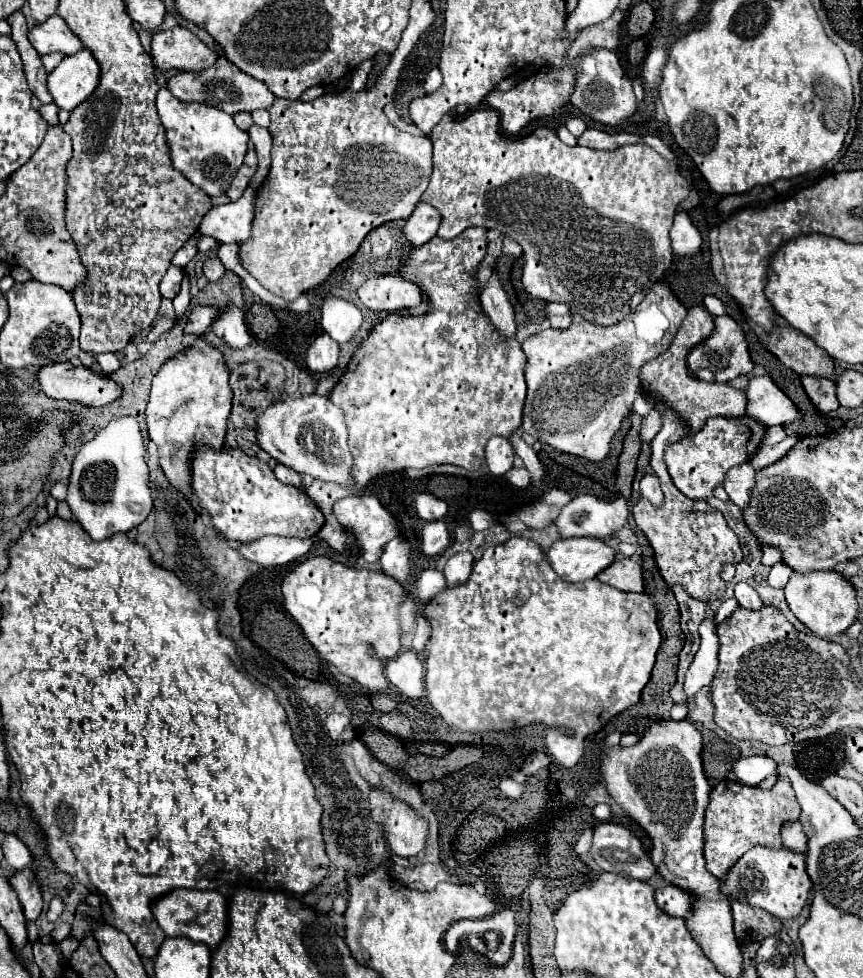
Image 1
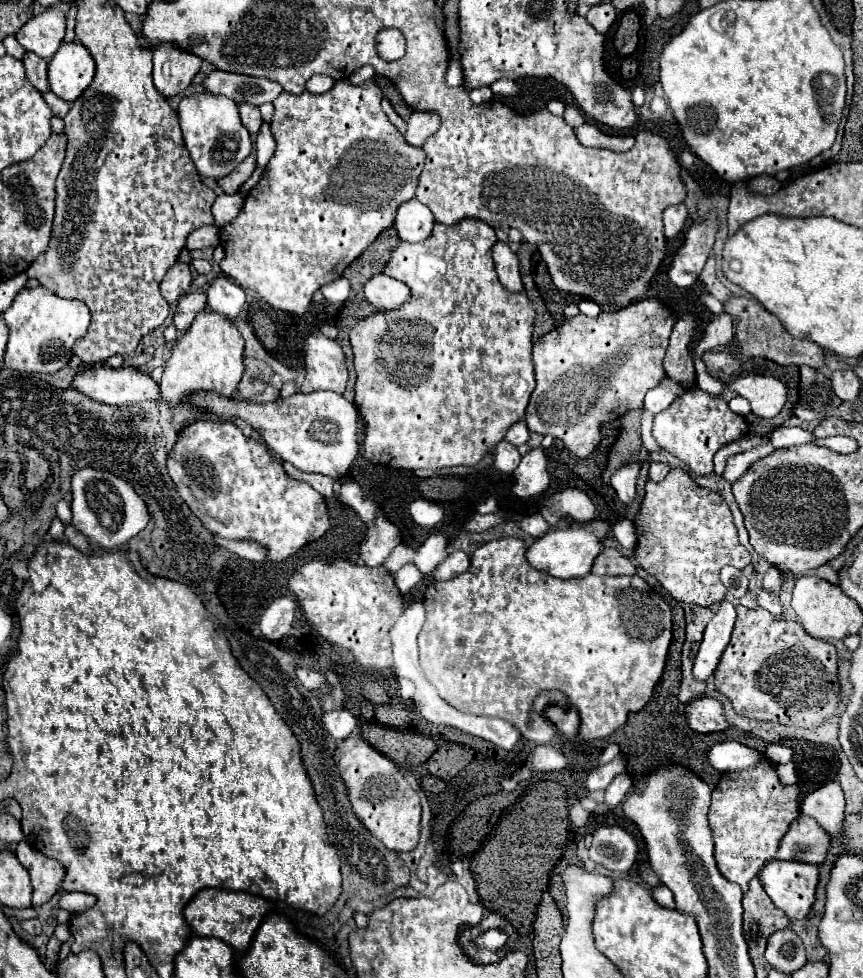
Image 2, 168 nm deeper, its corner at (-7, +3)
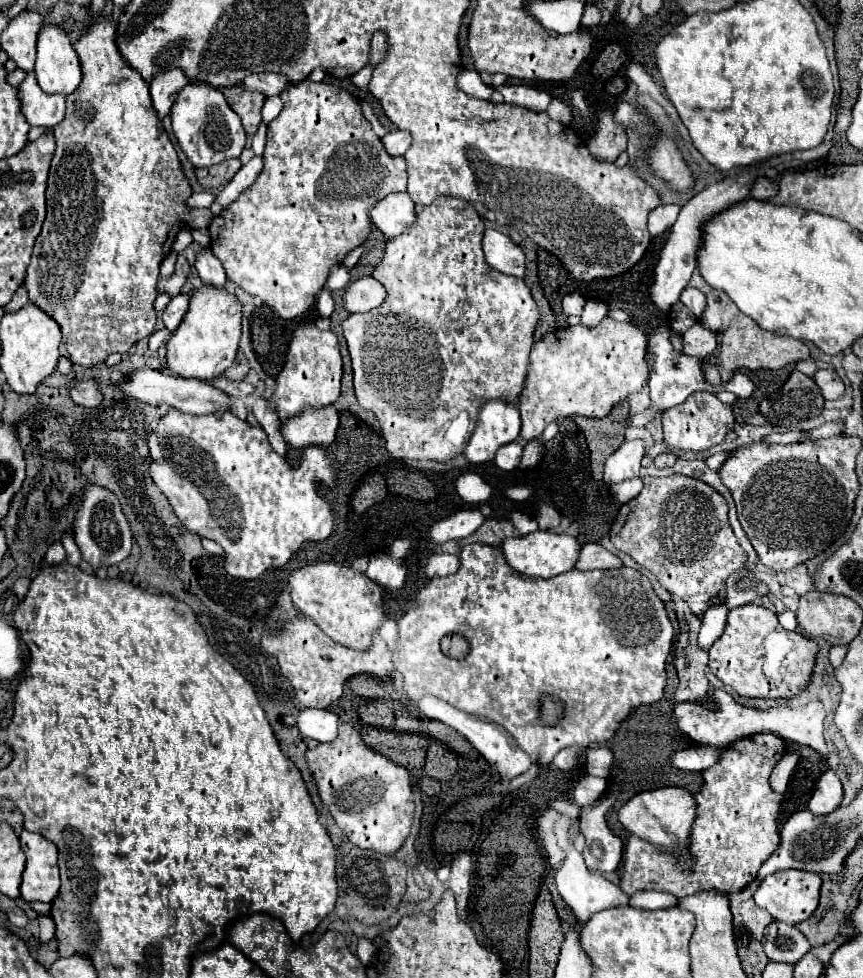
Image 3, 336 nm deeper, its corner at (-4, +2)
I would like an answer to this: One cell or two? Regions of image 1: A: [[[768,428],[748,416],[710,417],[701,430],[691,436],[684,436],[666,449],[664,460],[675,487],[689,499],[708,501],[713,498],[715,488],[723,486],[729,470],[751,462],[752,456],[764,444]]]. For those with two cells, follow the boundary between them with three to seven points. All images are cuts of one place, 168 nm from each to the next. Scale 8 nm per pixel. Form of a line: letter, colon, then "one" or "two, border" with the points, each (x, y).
A: one

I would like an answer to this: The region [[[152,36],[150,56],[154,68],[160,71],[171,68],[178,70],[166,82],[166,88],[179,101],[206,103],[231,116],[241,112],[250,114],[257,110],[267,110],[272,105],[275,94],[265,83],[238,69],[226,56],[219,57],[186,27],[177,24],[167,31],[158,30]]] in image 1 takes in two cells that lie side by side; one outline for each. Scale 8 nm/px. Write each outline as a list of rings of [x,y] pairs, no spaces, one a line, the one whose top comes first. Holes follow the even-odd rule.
[[[177,24],[167,31],[152,33],[151,53],[154,68],[160,71],[176,69],[178,71],[201,72],[213,67],[220,57],[201,39]]]
[[[221,56],[213,67],[201,72],[178,71],[166,82],[166,88],[181,102],[206,103],[231,116],[241,112],[250,114],[257,110],[267,110],[275,99],[275,94],[265,83],[238,69],[226,56]]]

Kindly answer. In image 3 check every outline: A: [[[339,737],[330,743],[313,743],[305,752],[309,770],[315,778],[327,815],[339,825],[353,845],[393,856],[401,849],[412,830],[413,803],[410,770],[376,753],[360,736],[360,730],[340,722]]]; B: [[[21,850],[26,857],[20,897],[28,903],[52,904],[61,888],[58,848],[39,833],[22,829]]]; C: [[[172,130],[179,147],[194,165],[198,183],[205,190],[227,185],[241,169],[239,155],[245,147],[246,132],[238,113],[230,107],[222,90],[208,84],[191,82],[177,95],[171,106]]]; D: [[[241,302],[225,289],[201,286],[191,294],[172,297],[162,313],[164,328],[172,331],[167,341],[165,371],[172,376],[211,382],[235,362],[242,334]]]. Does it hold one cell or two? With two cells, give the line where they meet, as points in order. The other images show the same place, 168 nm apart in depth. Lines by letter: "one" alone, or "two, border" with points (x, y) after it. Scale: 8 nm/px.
A: one
B: one
C: two, border (238, 158), (233, 157), (210, 166), (195, 168)
D: two, border (190, 294), (188, 309), (173, 332)

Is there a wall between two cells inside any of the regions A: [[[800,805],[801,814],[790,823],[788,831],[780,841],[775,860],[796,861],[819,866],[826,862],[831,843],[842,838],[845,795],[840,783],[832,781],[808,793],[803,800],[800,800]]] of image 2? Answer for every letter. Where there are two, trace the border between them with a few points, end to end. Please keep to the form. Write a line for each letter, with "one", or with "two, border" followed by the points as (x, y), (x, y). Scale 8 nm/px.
A: two, border (801, 813), (803, 812), (813, 817), (830, 836), (832, 841)

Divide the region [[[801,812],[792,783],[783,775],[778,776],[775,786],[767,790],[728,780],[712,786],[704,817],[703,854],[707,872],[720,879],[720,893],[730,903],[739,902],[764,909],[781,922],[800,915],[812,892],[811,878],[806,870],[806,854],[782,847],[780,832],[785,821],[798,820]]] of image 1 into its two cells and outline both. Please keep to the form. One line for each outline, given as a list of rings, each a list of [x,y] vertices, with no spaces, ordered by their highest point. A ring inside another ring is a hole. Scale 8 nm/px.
[[[783,775],[778,776],[775,786],[767,790],[728,780],[716,783],[712,786],[704,817],[703,854],[707,872],[717,879],[724,879],[729,868],[750,847],[781,848],[781,826],[785,821],[798,820],[801,812],[792,783]]]
[[[755,845],[729,868],[724,879],[720,879],[720,893],[730,903],[739,902],[758,907],[782,921],[794,919],[805,908],[812,882],[806,870],[806,854],[790,851],[785,847],[773,849]]]

